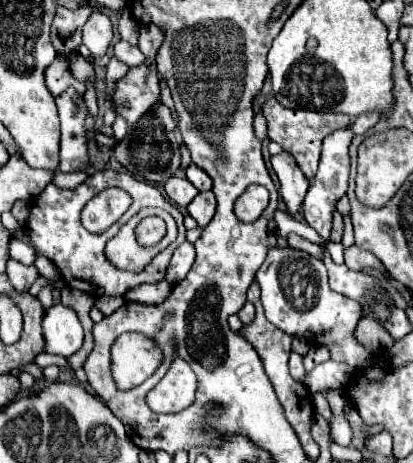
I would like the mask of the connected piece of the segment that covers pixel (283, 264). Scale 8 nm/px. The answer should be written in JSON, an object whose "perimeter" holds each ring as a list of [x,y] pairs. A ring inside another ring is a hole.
{"perimeter":[[[275,246],[269,250],[267,260],[257,270],[255,280],[261,286],[261,302],[271,324],[287,334],[303,336],[311,344],[327,346],[331,360],[345,362],[355,370],[367,368],[373,362],[373,354],[355,338],[357,322],[363,316],[359,302],[329,288],[327,268],[319,258],[301,250]]]}

